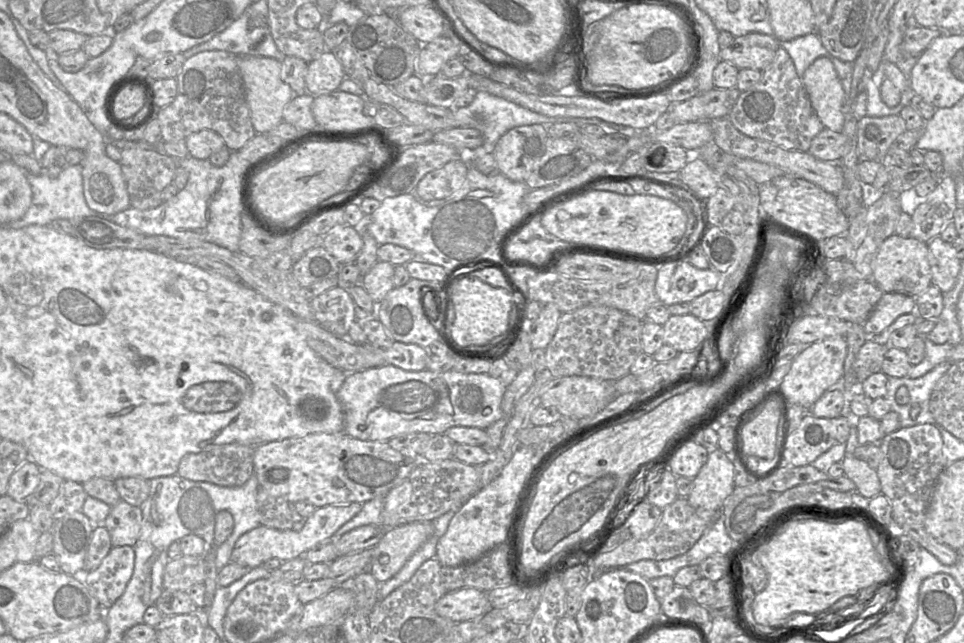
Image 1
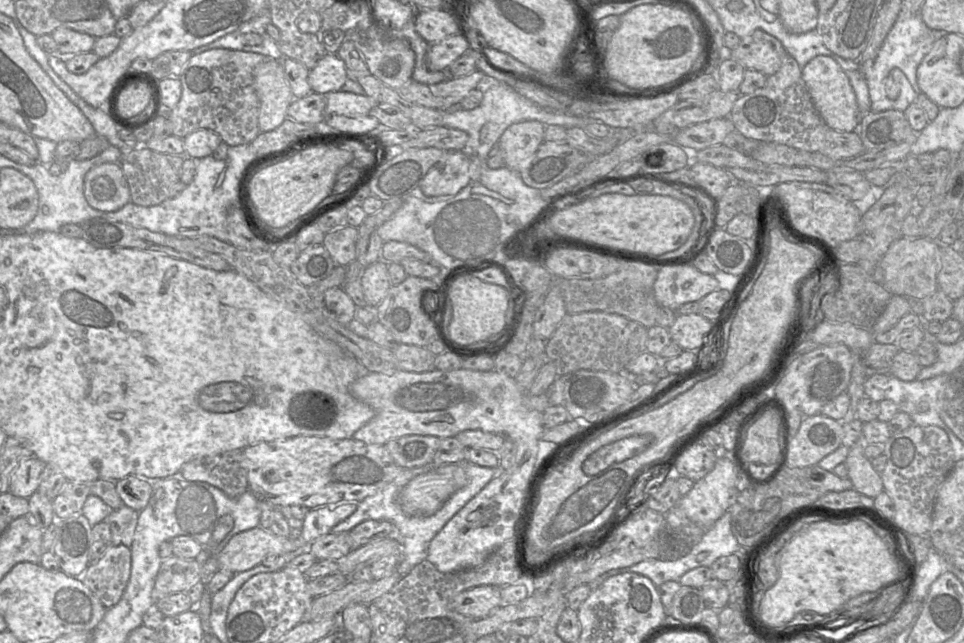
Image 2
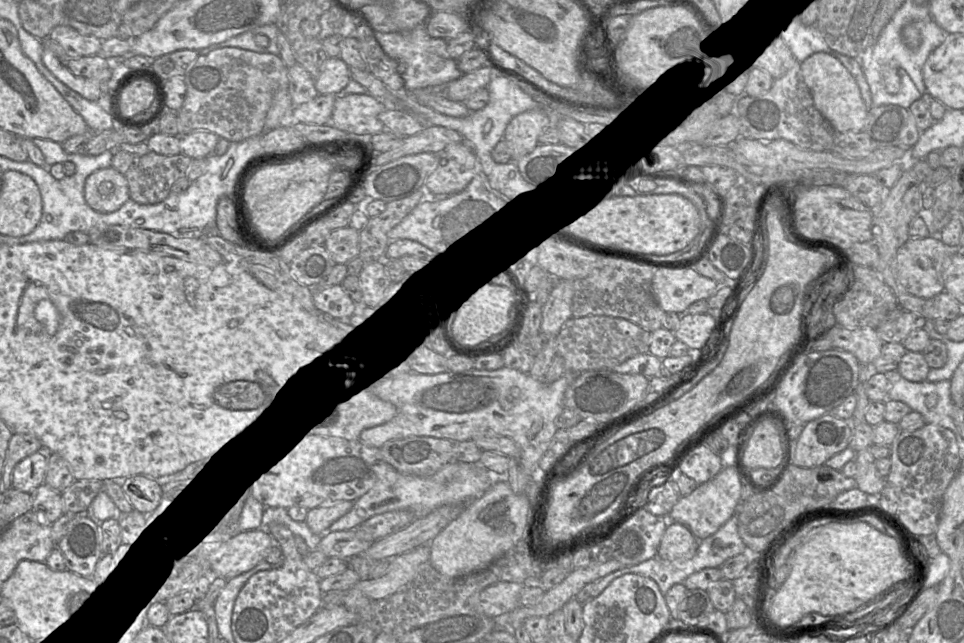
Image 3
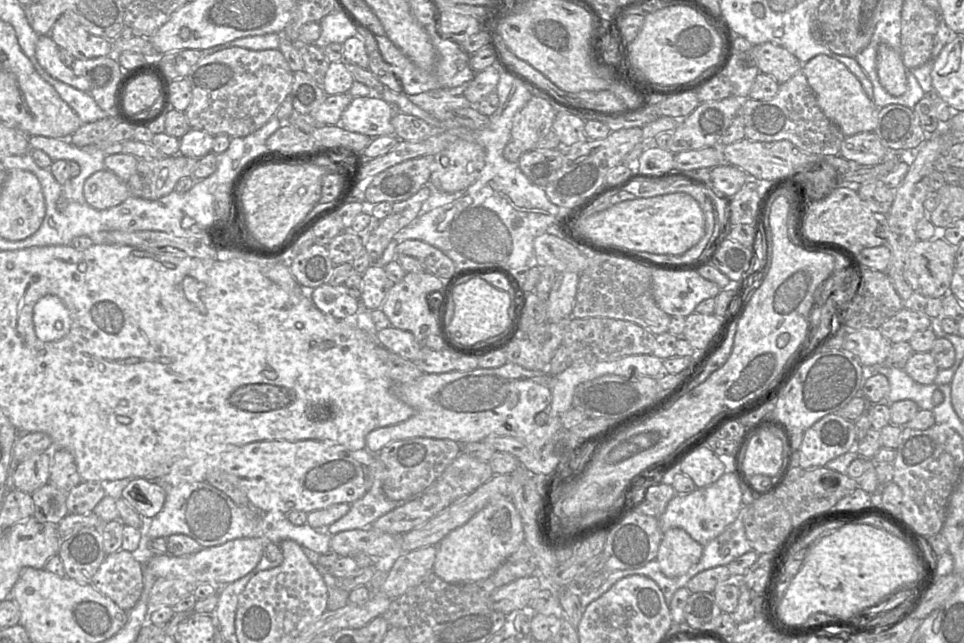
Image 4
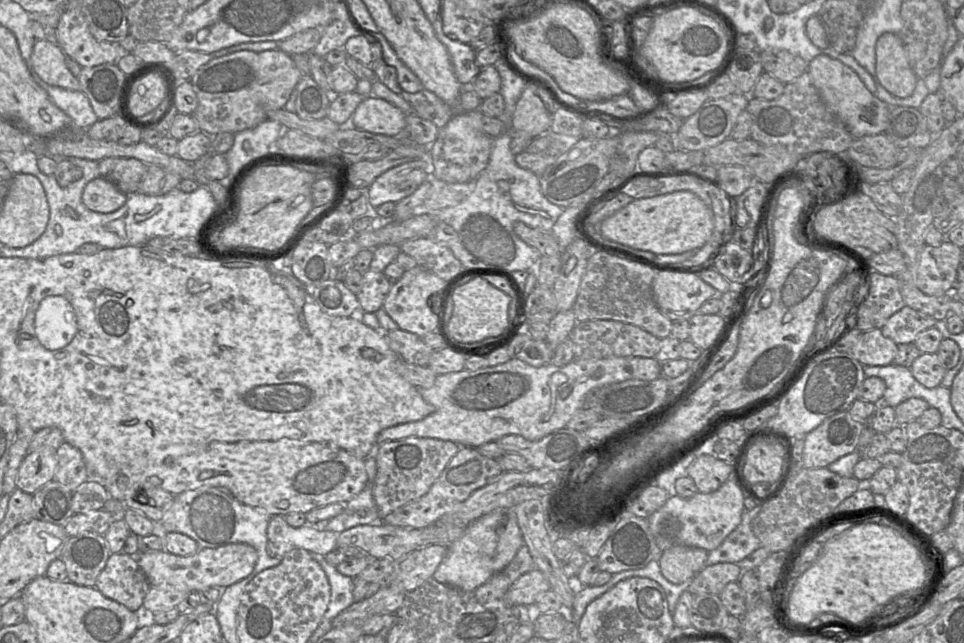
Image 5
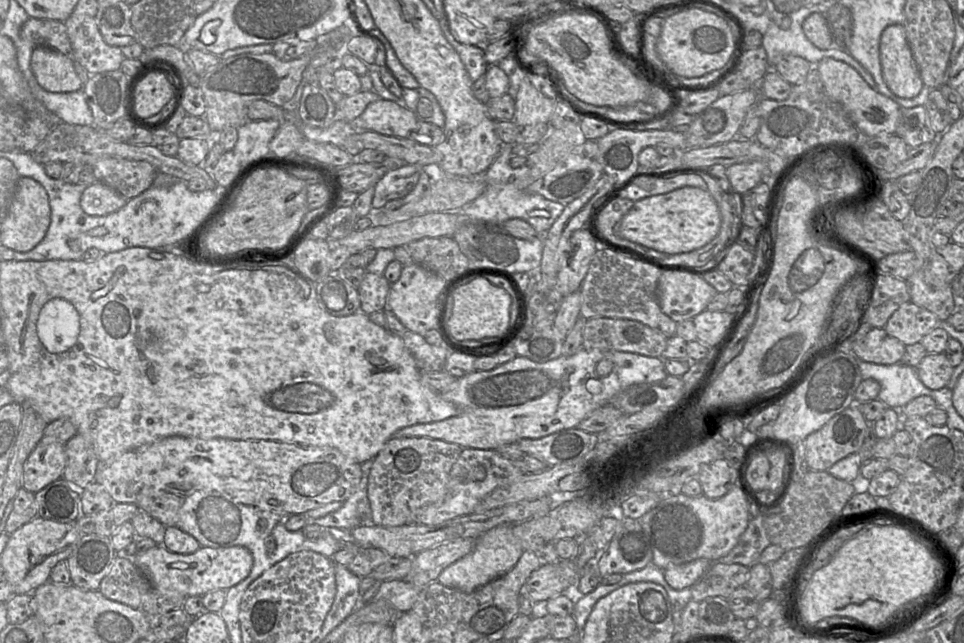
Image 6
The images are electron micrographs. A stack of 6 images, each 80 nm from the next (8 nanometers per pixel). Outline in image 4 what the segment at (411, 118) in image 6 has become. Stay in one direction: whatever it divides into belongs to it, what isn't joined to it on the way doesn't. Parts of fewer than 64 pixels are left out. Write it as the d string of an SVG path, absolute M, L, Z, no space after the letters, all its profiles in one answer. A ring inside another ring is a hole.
M354 97L344 110L337 126L350 132L367 135L371 138L394 135L391 119L395 114L394 108L381 97Z

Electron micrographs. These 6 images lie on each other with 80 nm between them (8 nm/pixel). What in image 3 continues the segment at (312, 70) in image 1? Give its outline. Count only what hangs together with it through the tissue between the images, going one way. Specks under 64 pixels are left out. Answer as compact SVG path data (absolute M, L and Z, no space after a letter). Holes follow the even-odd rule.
M327 58L320 75L315 78L315 88L319 94L341 95L350 82L350 69L339 58Z

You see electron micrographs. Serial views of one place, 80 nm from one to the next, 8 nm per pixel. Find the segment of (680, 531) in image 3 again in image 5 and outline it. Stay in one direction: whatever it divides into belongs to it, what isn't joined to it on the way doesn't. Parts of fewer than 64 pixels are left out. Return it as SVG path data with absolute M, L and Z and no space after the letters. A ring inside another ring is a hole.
M676 545L662 551L658 558L661 573L674 584L691 581L706 565L708 551L703 548Z

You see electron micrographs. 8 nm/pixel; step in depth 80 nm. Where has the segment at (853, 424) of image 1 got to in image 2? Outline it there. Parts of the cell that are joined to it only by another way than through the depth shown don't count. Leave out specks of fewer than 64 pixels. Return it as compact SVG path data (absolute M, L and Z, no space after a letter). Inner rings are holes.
M863 439L857 440L849 448L849 453L844 463L848 470L848 478L853 483L853 489L861 495L874 499L884 491L883 482L881 475L873 469L871 460L864 454L865 446L867 445L869 444L865 443Z

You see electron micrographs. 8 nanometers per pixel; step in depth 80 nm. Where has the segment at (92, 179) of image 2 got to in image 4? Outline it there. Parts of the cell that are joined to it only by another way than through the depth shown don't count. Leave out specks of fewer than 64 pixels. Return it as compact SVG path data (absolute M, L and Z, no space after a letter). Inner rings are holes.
M107 169L95 172L87 178L83 191L86 202L98 210L117 206L130 196L127 183Z

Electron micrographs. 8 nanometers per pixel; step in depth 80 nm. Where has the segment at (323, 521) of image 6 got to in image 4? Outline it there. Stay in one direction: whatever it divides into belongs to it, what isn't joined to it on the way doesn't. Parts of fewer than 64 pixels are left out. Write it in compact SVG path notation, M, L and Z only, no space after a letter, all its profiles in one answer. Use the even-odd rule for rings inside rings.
M377 456L377 461L372 466L370 488L361 498L350 504L349 511L343 517L328 526L329 535L332 536L346 530L371 527L375 520L405 503L386 497L383 491L385 477L385 467Z

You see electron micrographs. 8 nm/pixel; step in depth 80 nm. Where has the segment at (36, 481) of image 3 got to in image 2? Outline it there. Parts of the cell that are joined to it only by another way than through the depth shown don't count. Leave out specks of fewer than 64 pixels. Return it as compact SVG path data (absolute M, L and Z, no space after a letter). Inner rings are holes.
M37 457L24 459L11 475L9 492L29 499L33 493L38 491L45 465L46 463Z

